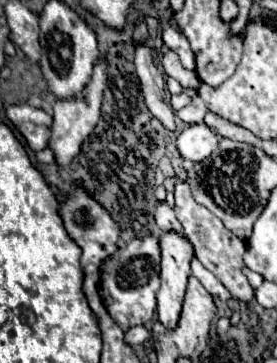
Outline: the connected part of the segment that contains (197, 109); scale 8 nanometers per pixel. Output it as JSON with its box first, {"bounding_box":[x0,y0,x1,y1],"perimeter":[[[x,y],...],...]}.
{"bounding_box":[177,95,207,125],"perimeter":[[[199,95],[191,97],[191,103],[187,107],[183,107],[181,111],[177,111],[177,117],[189,125],[193,123],[203,123],[203,117],[207,113],[207,107],[203,103],[203,99]]]}

